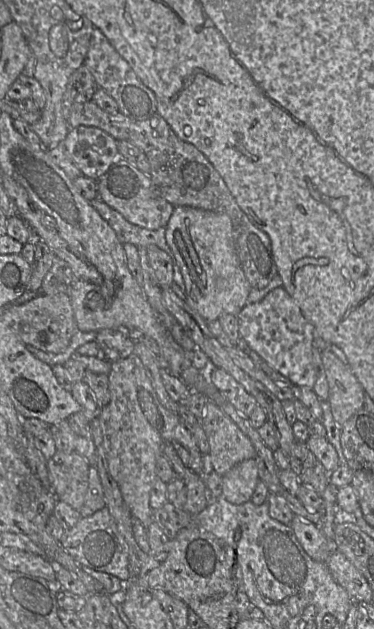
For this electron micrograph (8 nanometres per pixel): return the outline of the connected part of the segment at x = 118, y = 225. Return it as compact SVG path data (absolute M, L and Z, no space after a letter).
M101 198L89 201L100 216L115 231L122 244L130 243L137 249L145 249L149 245L155 245L161 250L173 256L172 250L165 238L165 227L149 230L128 222L118 211L108 206Z

